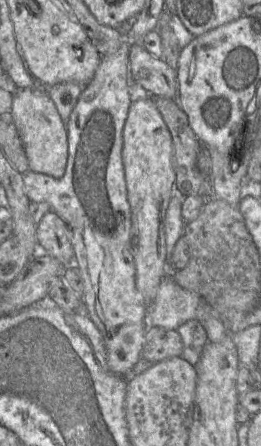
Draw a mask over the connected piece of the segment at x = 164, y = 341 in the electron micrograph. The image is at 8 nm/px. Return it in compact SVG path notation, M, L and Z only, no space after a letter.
M148 326L141 358L149 363L157 363L172 357L181 357L183 343L177 330L159 326Z

